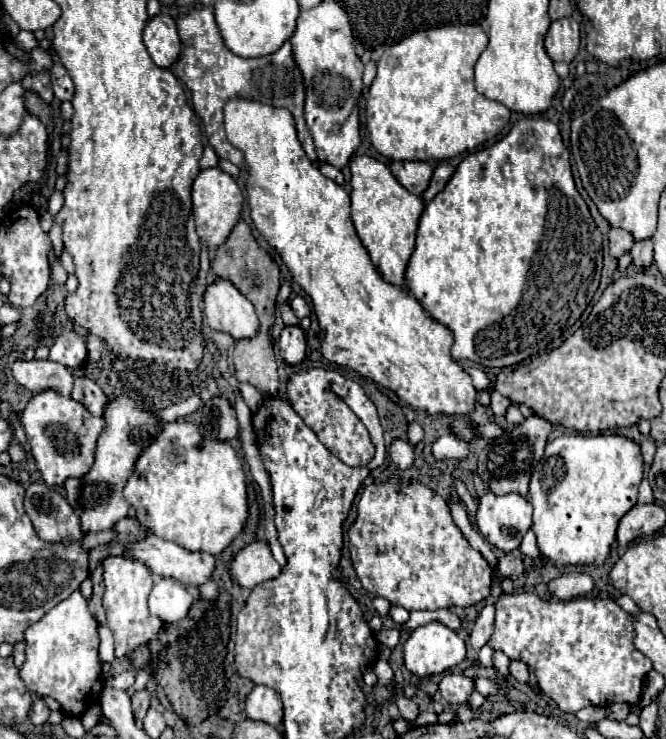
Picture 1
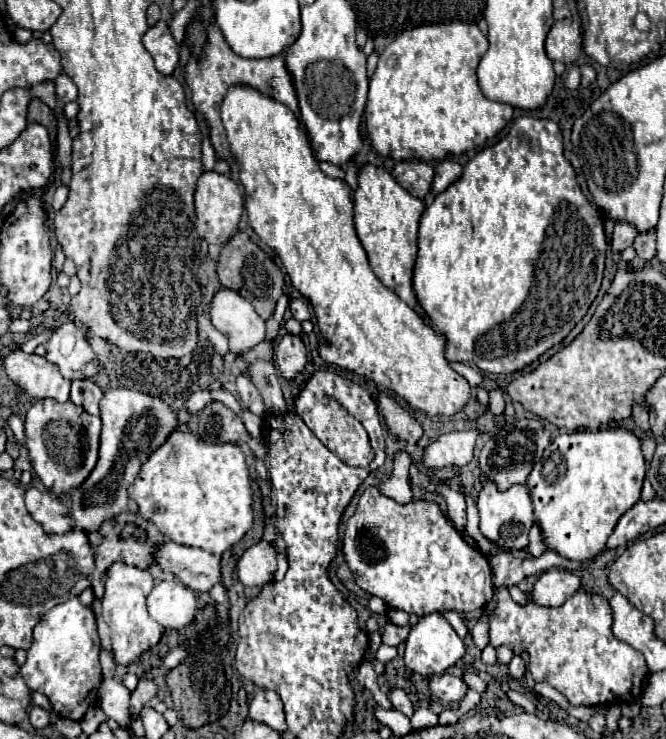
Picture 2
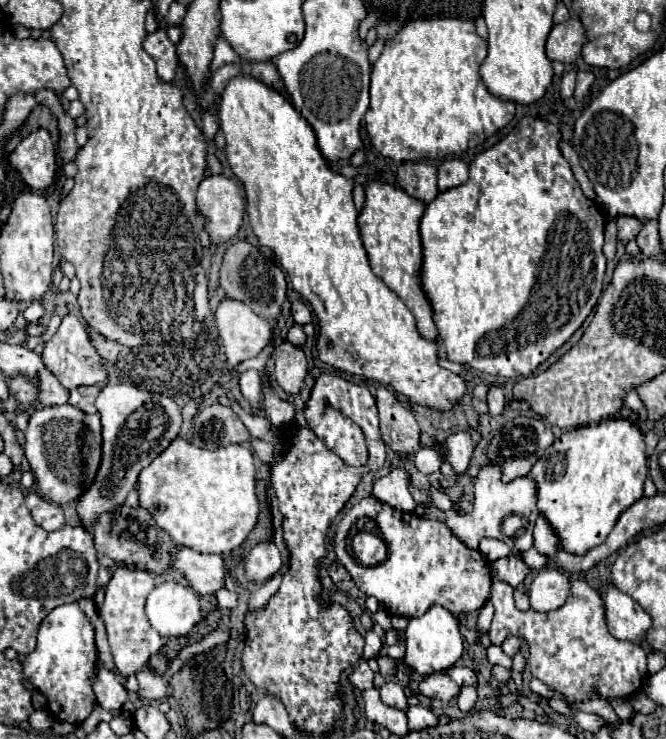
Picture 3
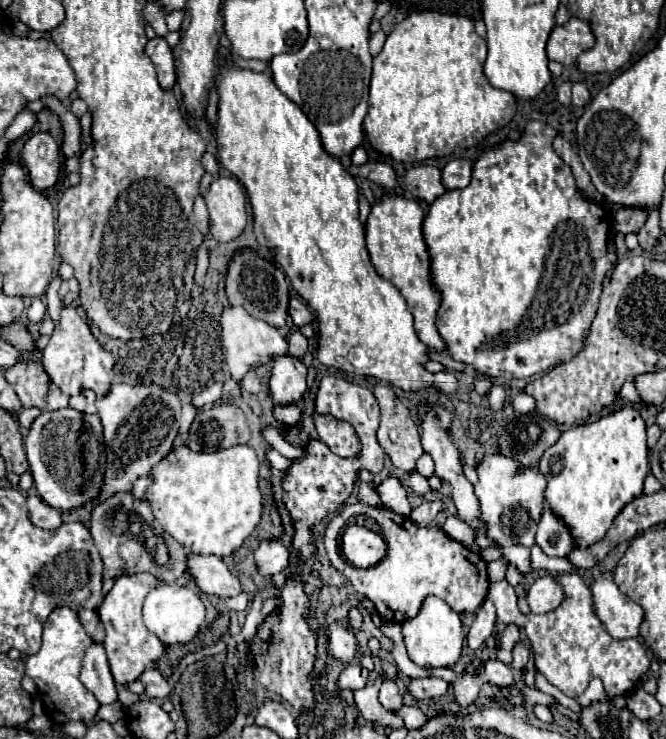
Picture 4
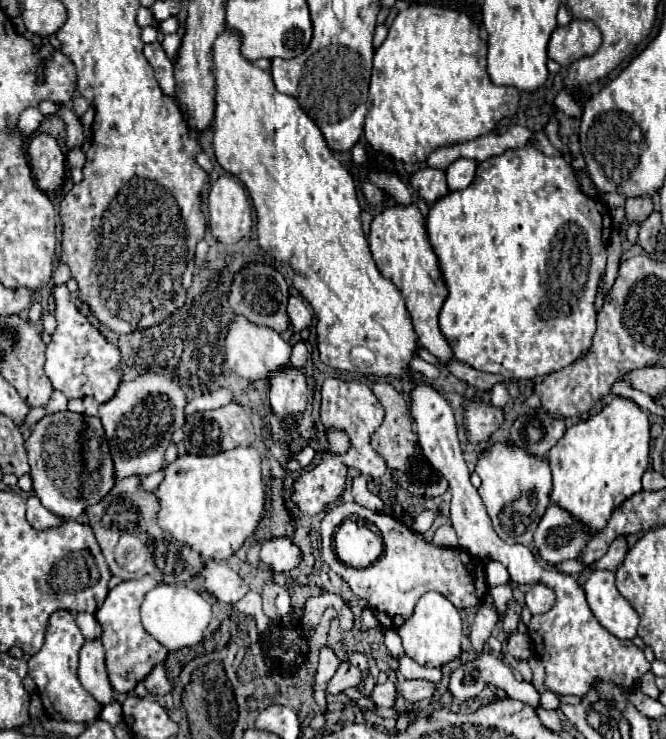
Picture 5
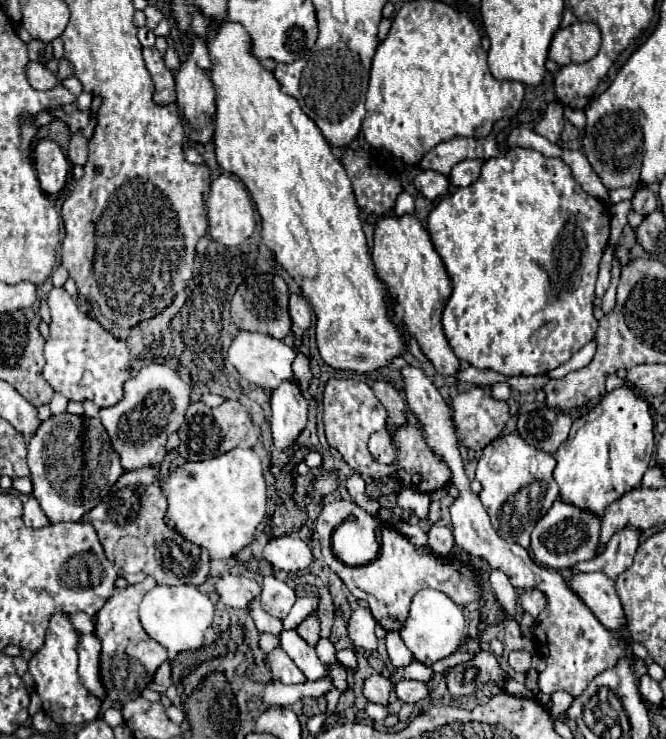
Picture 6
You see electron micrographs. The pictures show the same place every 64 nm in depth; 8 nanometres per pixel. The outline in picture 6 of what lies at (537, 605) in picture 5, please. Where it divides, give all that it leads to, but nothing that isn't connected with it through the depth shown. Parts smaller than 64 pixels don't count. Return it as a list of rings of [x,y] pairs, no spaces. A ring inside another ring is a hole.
[[[526,590],[522,596],[520,596],[520,604],[524,608],[524,612],[530,612],[534,618],[546,608],[548,600],[544,600],[544,592],[540,590]]]

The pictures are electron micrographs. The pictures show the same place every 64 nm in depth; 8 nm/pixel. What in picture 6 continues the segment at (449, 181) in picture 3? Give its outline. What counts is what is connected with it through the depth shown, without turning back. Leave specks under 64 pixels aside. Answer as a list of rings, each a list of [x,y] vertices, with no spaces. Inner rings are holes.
[[[462,160],[460,164],[456,164],[450,172],[450,184],[454,188],[460,186],[468,186],[472,182],[476,182],[476,178],[480,176],[480,168],[482,168],[484,160]]]

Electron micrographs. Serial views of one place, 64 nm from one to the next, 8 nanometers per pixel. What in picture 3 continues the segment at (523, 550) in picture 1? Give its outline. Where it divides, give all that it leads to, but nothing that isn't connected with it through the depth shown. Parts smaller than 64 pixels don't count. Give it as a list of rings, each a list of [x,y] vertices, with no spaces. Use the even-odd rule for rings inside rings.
[[[540,516],[540,518],[536,520],[536,524],[534,524],[534,548],[536,548],[540,554],[550,556],[550,554],[558,552],[558,546],[560,546],[560,544],[558,544],[556,534],[552,532],[550,524]]]

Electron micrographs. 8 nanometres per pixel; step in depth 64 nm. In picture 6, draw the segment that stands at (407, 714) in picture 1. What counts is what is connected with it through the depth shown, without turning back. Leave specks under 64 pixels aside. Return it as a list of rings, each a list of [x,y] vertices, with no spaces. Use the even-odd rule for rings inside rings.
[[[374,674],[364,682],[364,696],[370,702],[378,702],[386,706],[390,692],[392,692],[392,682],[388,678],[382,678],[380,674]]]

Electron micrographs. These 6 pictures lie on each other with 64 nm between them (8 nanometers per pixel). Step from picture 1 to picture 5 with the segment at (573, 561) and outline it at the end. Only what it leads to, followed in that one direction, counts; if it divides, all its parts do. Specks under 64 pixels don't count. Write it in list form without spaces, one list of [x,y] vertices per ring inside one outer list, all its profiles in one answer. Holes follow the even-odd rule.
[[[614,398],[600,414],[582,420],[566,430],[556,446],[548,452],[548,464],[552,472],[552,502],[564,508],[570,516],[580,520],[592,536],[608,524],[608,516],[630,496],[642,490],[642,474],[650,466],[650,424],[648,416],[640,410],[640,406],[626,398]]]

